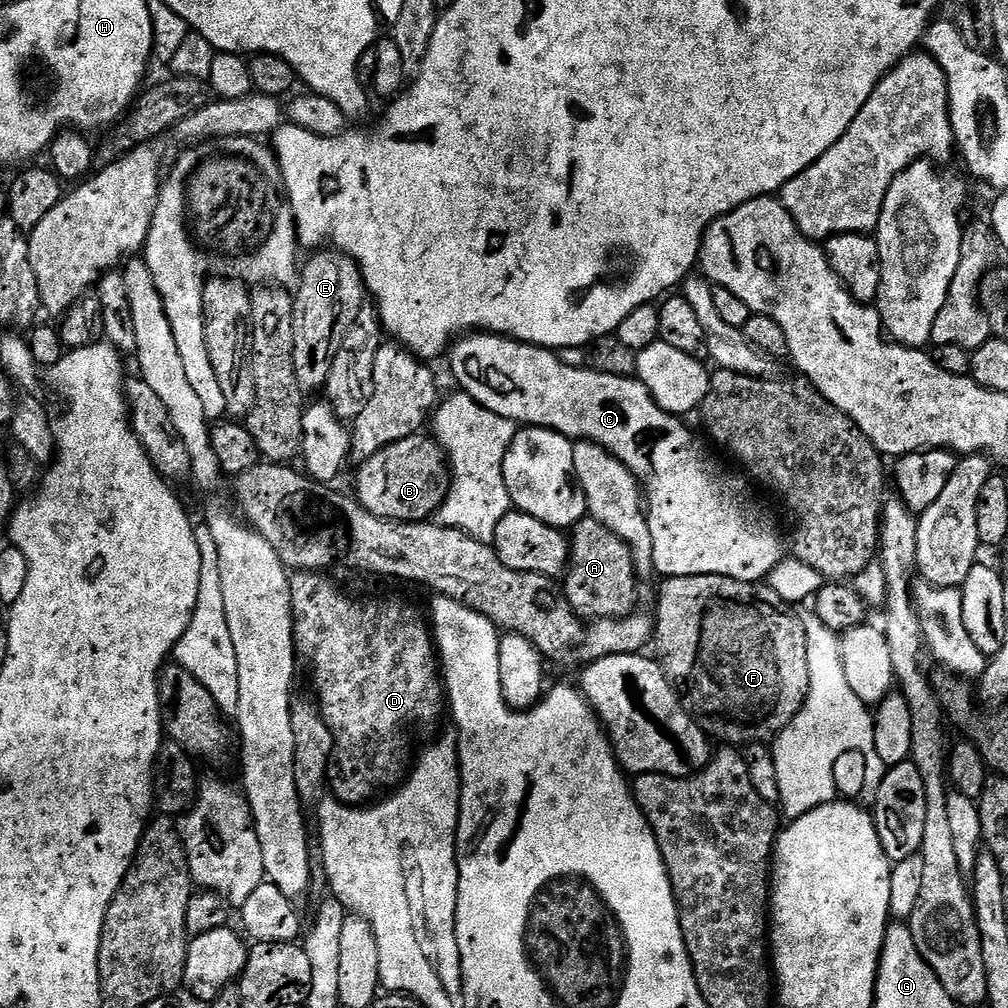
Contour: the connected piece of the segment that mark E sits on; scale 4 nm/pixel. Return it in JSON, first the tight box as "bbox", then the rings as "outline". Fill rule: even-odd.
{"bbox":[292,250,366,394],"outline":[[[316,250],[311,253],[308,265],[303,265],[298,276],[298,287],[292,302],[292,329],[294,330],[294,374],[298,378],[298,386],[305,393],[312,394],[325,387],[330,378],[330,366],[334,366],[334,357],[338,354],[338,346],[342,346],[342,338],[346,338],[346,330],[354,326],[354,318],[358,318],[358,310],[366,306],[366,289],[364,276],[360,268],[344,253],[335,250]]]}

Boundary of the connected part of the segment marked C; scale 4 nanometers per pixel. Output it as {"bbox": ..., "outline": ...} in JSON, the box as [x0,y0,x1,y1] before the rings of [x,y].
{"bbox":[450,334,786,584],"outline":[[[468,334],[463,338],[457,339],[451,345],[450,357],[452,356],[452,376],[460,383],[459,387],[470,398],[474,398],[486,410],[494,414],[502,414],[502,418],[515,420],[517,425],[531,426],[534,428],[549,428],[555,432],[561,432],[573,442],[589,440],[591,444],[602,446],[611,456],[618,458],[626,470],[630,470],[636,477],[641,489],[646,493],[646,515],[648,525],[650,526],[650,538],[654,538],[654,558],[652,567],[657,573],[661,572],[661,577],[670,576],[725,576],[734,578],[742,582],[755,584],[768,578],[771,572],[786,556],[786,544],[780,541],[780,532],[774,525],[764,524],[756,520],[756,504],[752,501],[752,496],[748,493],[749,481],[745,479],[739,471],[731,472],[728,468],[723,468],[710,453],[704,449],[704,444],[687,428],[685,422],[679,416],[673,416],[672,413],[662,410],[658,402],[646,390],[646,386],[639,378],[616,377],[614,374],[598,372],[591,366],[585,368],[575,368],[568,366],[560,360],[559,355],[551,348],[539,348],[537,344],[524,344],[521,340],[512,340],[508,336],[498,336],[495,334]]]}

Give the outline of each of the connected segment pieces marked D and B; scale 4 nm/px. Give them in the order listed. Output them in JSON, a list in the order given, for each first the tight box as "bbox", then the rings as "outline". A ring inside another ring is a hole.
[{"bbox":[291,571,446,806],"outline":[[[297,571],[291,577],[292,634],[299,659],[303,663],[305,660],[312,671],[312,684],[316,687],[314,700],[326,726],[333,732],[327,787],[343,804],[364,806],[395,789],[405,779],[410,768],[408,728],[415,724],[432,724],[443,712],[445,715],[446,693],[436,641],[432,639],[431,627],[427,623],[420,624],[418,609],[408,608],[404,600],[390,601],[389,614],[396,620],[408,620],[408,624],[392,624],[390,617],[376,613],[380,608],[378,601],[351,600],[328,576],[331,575]]]},{"bbox":[355,434,452,522],"outline":[[[417,434],[408,436],[405,440],[399,440],[388,444],[378,454],[374,454],[368,460],[359,465],[356,472],[355,499],[370,514],[387,520],[415,520],[417,522],[428,522],[439,513],[440,504],[446,498],[448,485],[452,482],[452,469],[448,467],[448,458],[444,449],[436,443],[431,435]]]}]

